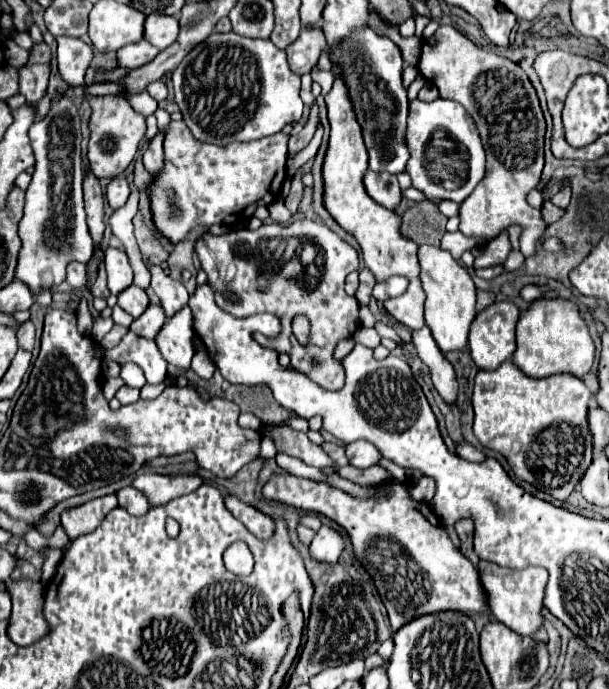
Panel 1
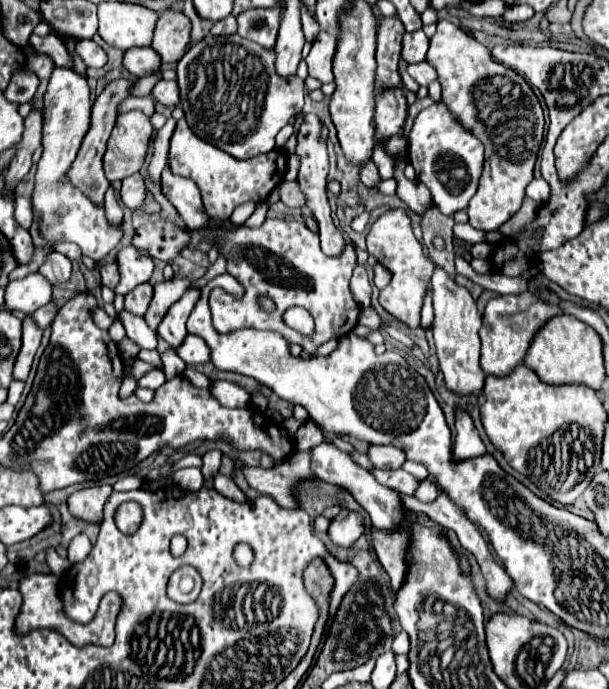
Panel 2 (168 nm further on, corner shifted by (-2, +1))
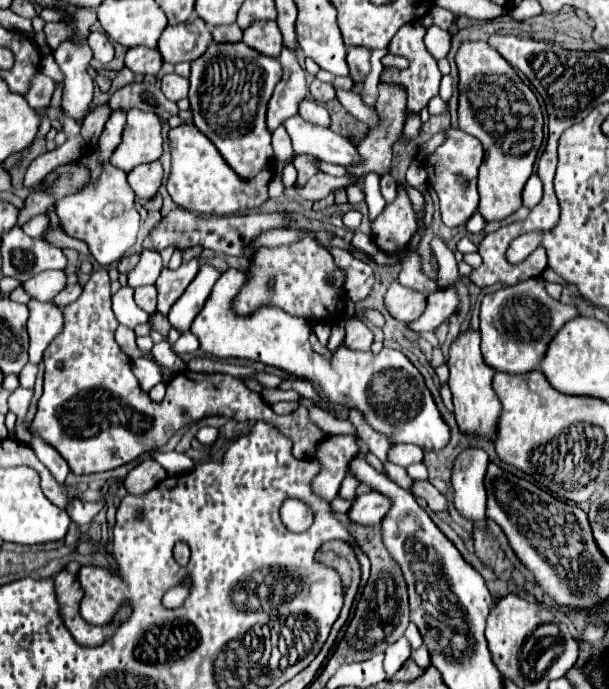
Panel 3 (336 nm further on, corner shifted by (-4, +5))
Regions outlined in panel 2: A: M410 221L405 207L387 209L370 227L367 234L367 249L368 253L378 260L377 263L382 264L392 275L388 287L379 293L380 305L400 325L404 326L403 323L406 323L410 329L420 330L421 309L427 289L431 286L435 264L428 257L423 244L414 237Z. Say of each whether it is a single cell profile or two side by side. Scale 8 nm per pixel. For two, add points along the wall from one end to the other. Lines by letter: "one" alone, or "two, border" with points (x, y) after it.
A: one

